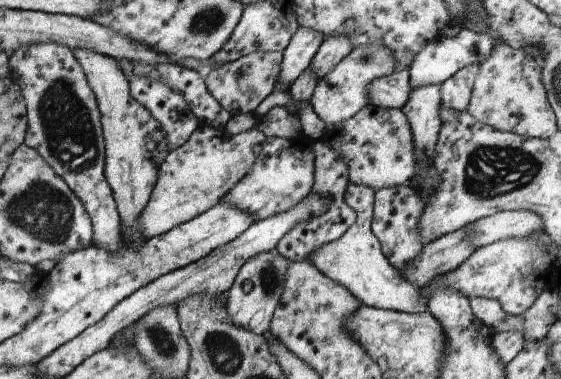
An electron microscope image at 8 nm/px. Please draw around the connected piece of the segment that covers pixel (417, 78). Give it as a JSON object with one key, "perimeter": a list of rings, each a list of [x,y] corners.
{"perimeter":[[[461,29],[461,32],[452,38],[444,37],[438,41],[428,43],[426,47],[412,61],[409,69],[411,75],[412,90],[426,87],[427,85],[440,85],[458,73],[460,69],[468,65],[481,64],[492,54],[497,39],[491,32],[476,33],[469,29]]]}

